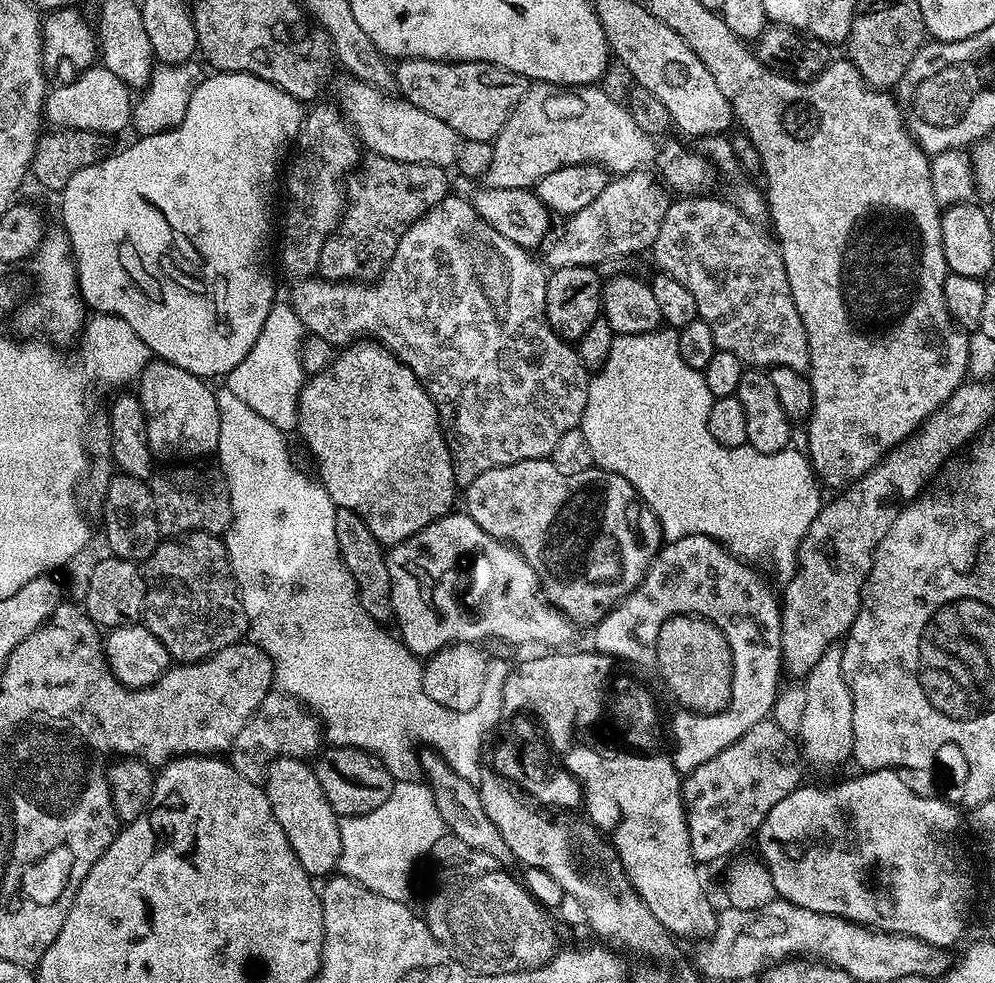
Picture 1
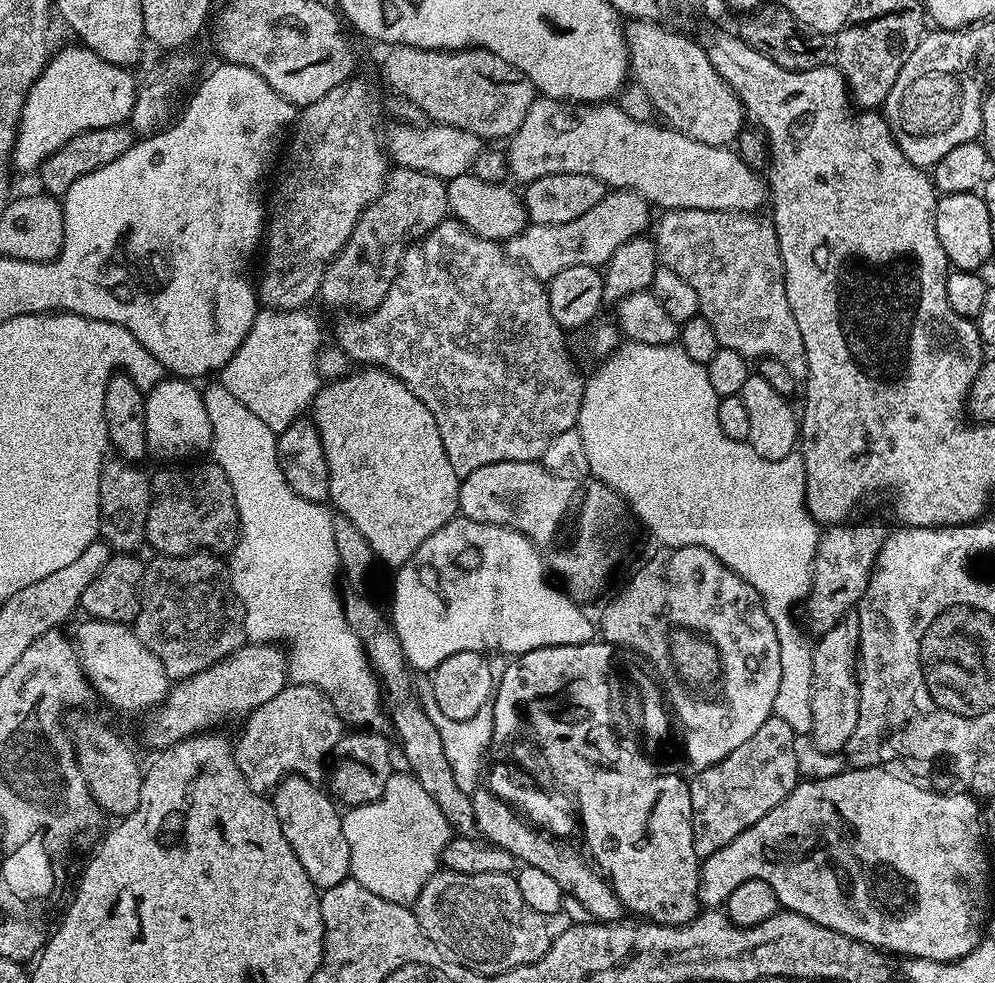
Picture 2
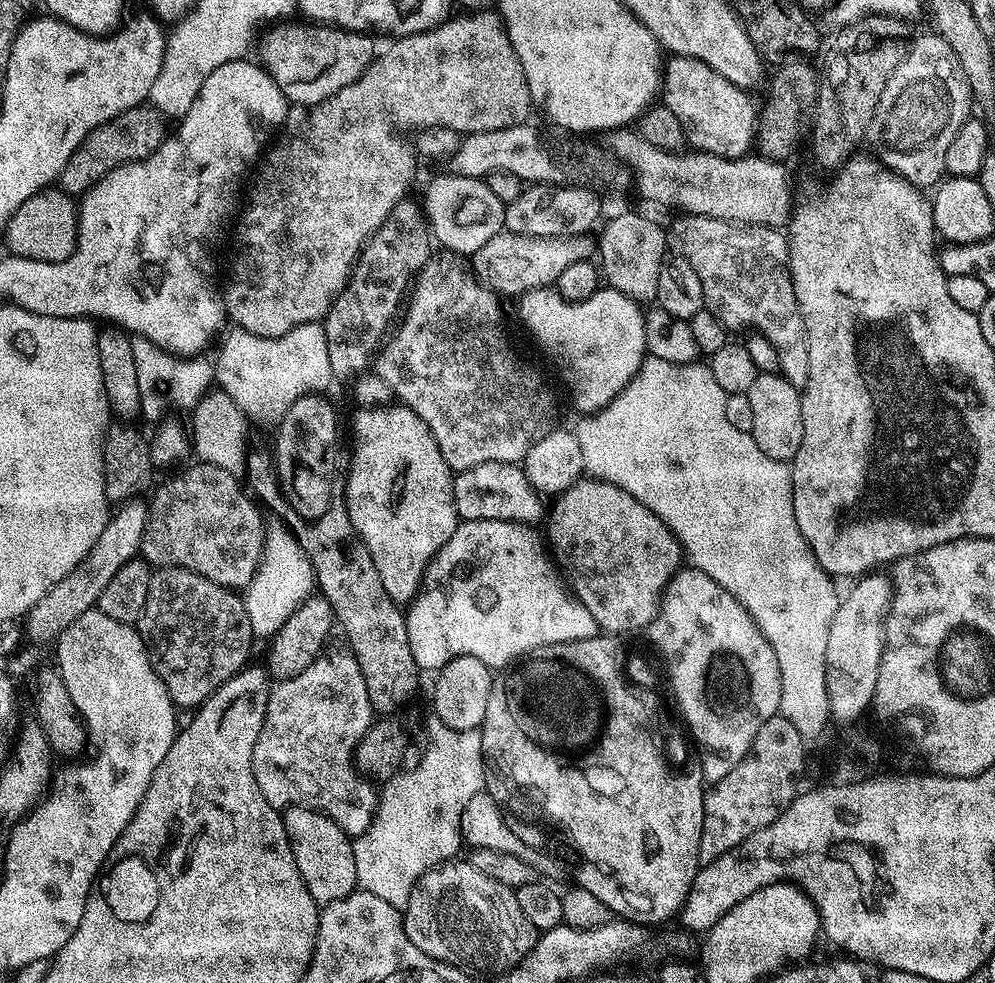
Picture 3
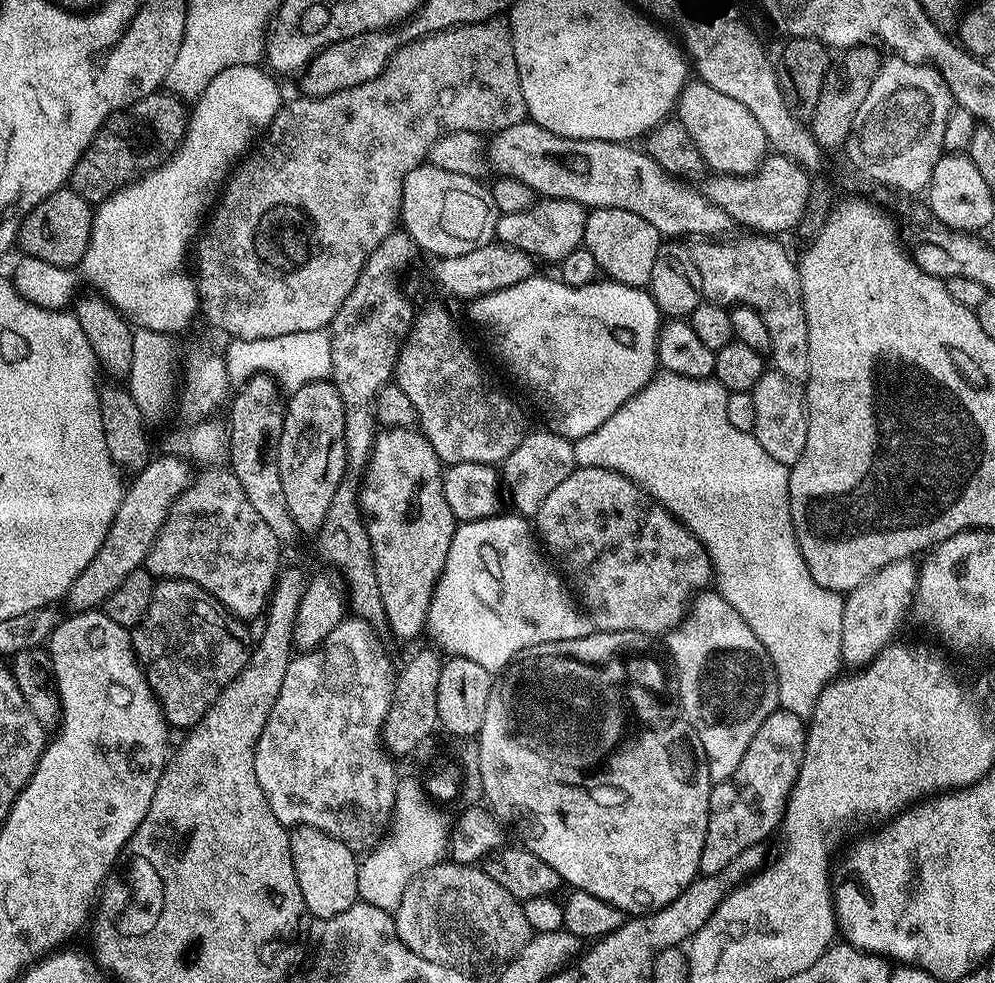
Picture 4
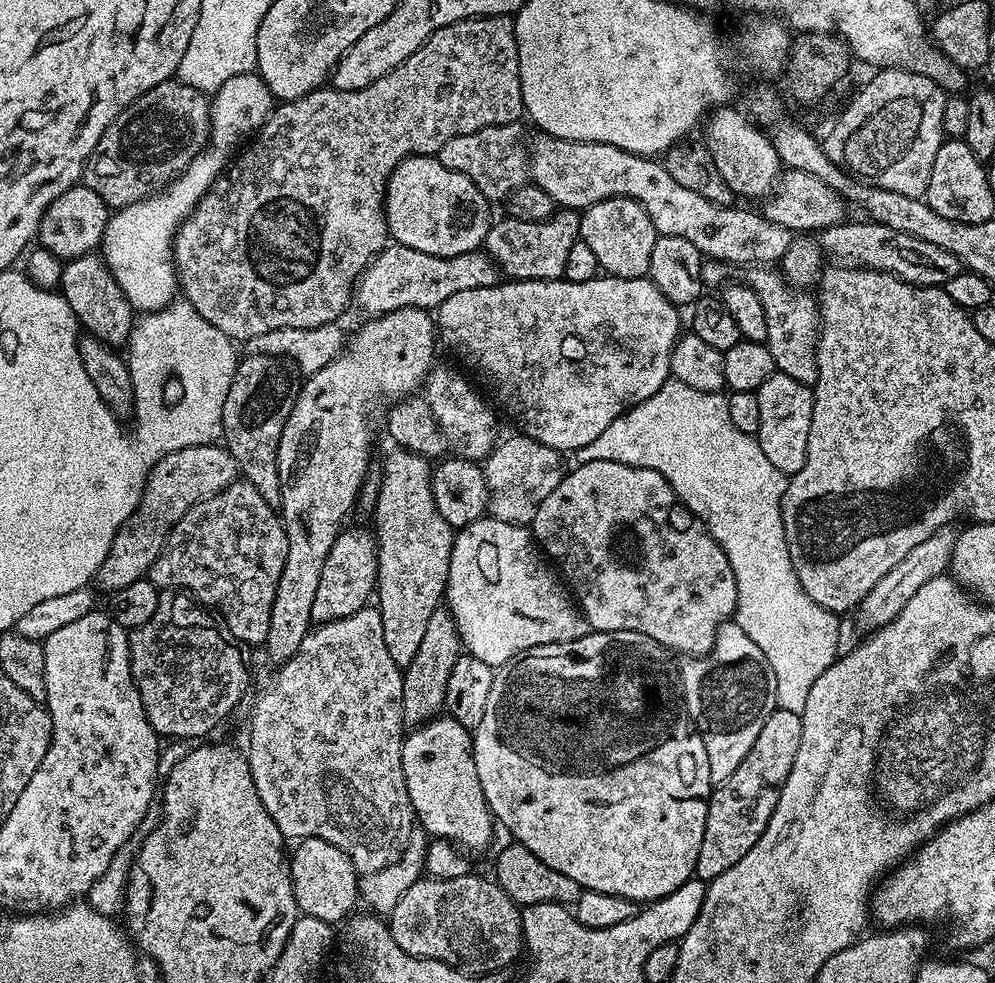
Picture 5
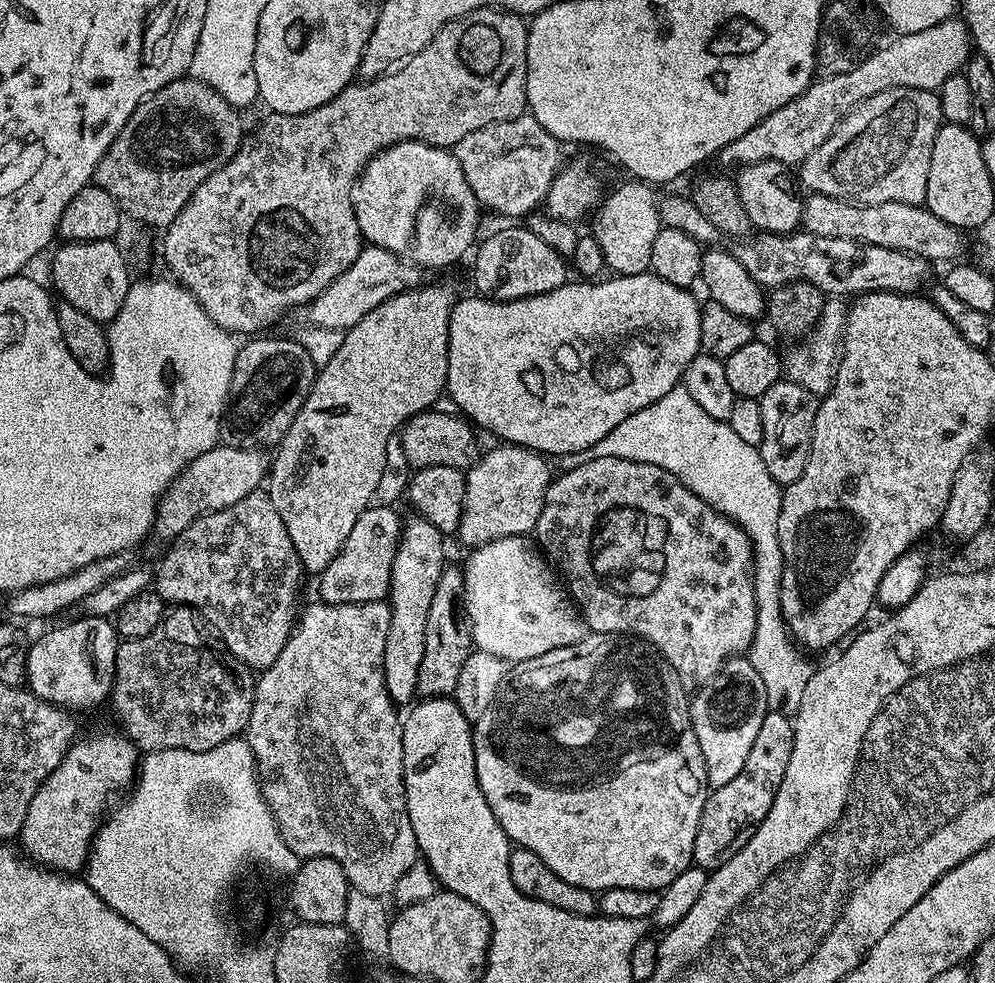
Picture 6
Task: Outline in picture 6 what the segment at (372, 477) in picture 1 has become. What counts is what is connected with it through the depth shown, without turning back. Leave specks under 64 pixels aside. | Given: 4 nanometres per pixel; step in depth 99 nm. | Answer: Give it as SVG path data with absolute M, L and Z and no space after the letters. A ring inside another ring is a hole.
M413 515L411 519L400 530L400 541L390 574L392 588L386 597L392 609L392 617L384 647L384 681L392 703L397 706L411 705L417 699L418 666L422 666L422 654L426 650L426 622L430 618L430 602L434 599L438 578L442 578L446 567L445 537L421 516Z

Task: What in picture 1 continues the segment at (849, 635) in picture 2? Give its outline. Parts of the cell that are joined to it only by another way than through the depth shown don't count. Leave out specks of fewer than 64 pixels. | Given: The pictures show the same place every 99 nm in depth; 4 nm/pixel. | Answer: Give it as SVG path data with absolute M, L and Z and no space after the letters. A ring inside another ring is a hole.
M842 647L828 648L814 664L814 670L808 672L802 686L806 690L806 707L802 713L798 743L803 759L820 768L836 768L851 757L854 738L854 706L842 674Z

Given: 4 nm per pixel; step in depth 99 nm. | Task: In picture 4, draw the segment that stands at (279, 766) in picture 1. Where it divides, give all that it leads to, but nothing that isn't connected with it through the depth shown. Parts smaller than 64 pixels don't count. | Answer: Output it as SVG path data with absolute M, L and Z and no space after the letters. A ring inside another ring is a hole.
M305 824L293 827L289 831L290 854L294 862L294 874L298 874L298 887L308 907L309 917L323 922L350 910L358 903L358 856L355 851L338 838L328 836L322 830Z

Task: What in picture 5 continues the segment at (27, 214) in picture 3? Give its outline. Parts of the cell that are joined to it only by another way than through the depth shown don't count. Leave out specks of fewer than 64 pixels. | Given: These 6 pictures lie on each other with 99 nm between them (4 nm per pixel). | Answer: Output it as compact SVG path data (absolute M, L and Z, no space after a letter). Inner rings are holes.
M78 182L70 190L58 194L58 198L46 206L36 231L36 240L43 251L49 252L61 262L87 256L101 247L109 215L108 203L83 182Z

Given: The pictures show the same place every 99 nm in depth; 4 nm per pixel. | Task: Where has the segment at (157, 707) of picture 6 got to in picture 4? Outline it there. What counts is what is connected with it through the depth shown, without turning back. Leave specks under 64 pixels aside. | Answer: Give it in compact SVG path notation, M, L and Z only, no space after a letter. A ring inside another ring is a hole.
M194 582L153 583L150 610L130 635L136 659L173 729L191 730L220 696L220 689L248 665L250 640L248 644L244 628L245 621L236 619L222 602Z

